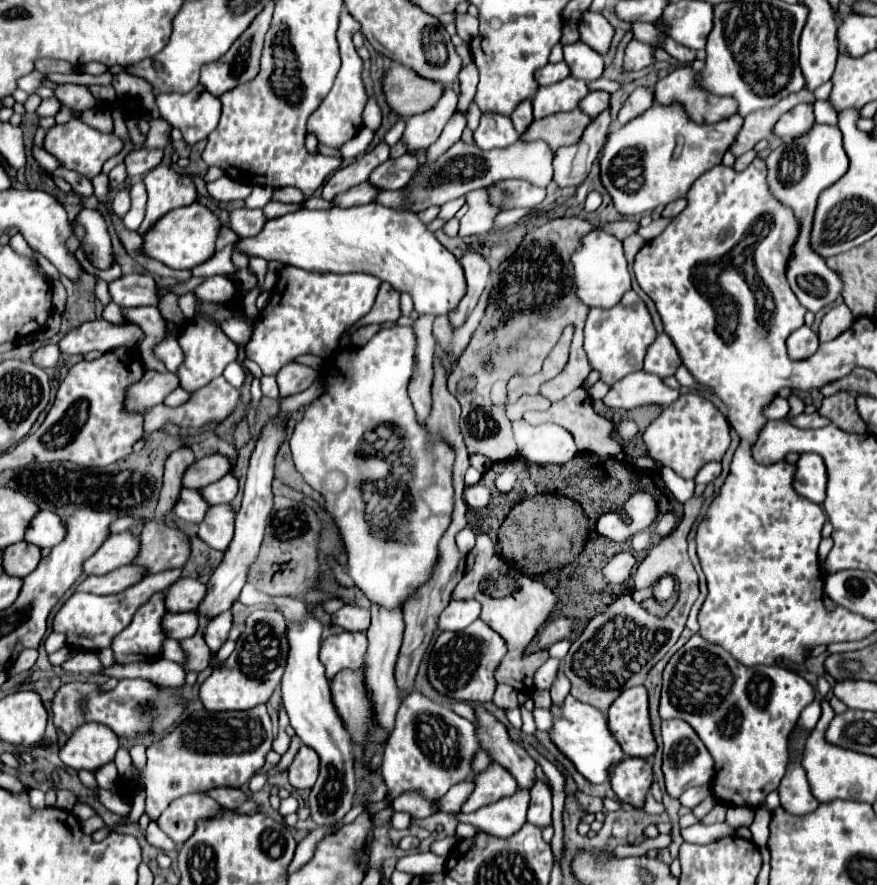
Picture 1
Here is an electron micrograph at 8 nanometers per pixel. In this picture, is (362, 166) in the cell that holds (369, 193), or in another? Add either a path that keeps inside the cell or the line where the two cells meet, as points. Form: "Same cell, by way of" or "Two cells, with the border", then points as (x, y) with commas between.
Two cells, with the border (332, 201), (338, 193), (346, 192), (349, 188), (366, 181)

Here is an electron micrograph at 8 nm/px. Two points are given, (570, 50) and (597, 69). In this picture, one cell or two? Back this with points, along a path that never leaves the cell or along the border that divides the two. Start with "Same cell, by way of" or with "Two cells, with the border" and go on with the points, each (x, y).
Same cell, by way of (584, 58)

